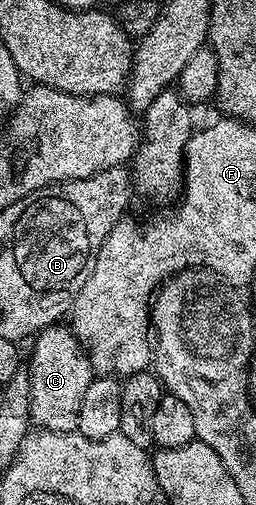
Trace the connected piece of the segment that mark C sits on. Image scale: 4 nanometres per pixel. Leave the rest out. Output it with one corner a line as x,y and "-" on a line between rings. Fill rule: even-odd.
59,322
57,324
49,324
44,331
38,333
33,337
32,345
34,349
31,350
30,356
28,352
28,375
30,378
30,419
35,429
44,432
77,432
78,423
80,422
80,406
84,402
84,394
88,390
88,386
94,381
96,375
94,367
90,364
90,355
87,354
86,349
81,340
78,339
78,335
75,334
73,327
67,326
65,323

